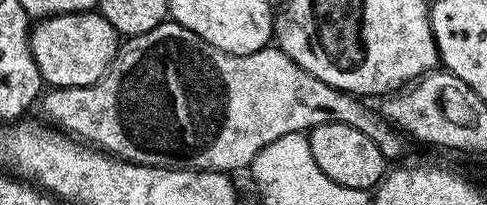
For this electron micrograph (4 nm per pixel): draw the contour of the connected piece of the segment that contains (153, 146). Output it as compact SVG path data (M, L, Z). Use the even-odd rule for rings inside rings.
M167 20L161 22L156 28L152 28L152 32L144 32L143 34L127 37L121 43L118 54L114 57L114 63L111 64L105 76L96 84L47 89L41 95L40 107L42 106L43 114L41 117L53 123L63 134L69 134L71 138L87 143L103 154L117 156L124 162L135 162L141 166L155 166L165 170L220 170L223 172L235 172L234 170L245 171L249 168L252 160L256 160L256 156L261 150L268 148L268 144L272 144L289 134L301 135L303 132L309 132L316 126L323 126L326 122L348 124L352 128L364 132L364 136L368 136L372 140L372 144L376 144L376 148L380 148L380 152L388 160L400 157L406 150L407 139L395 127L391 126L375 107L373 110L372 107L365 106L362 102L365 101L359 95L345 94L342 90L337 90L328 84L324 84L324 80L316 80L316 76L312 76L312 72L304 72L304 68L300 68L300 64L296 64L296 60L292 60L292 56L288 56L283 50L278 49L277 45L268 45L263 50L257 50L251 54L224 52L220 48L208 44L208 40L196 36L196 32L184 28L178 22Z

